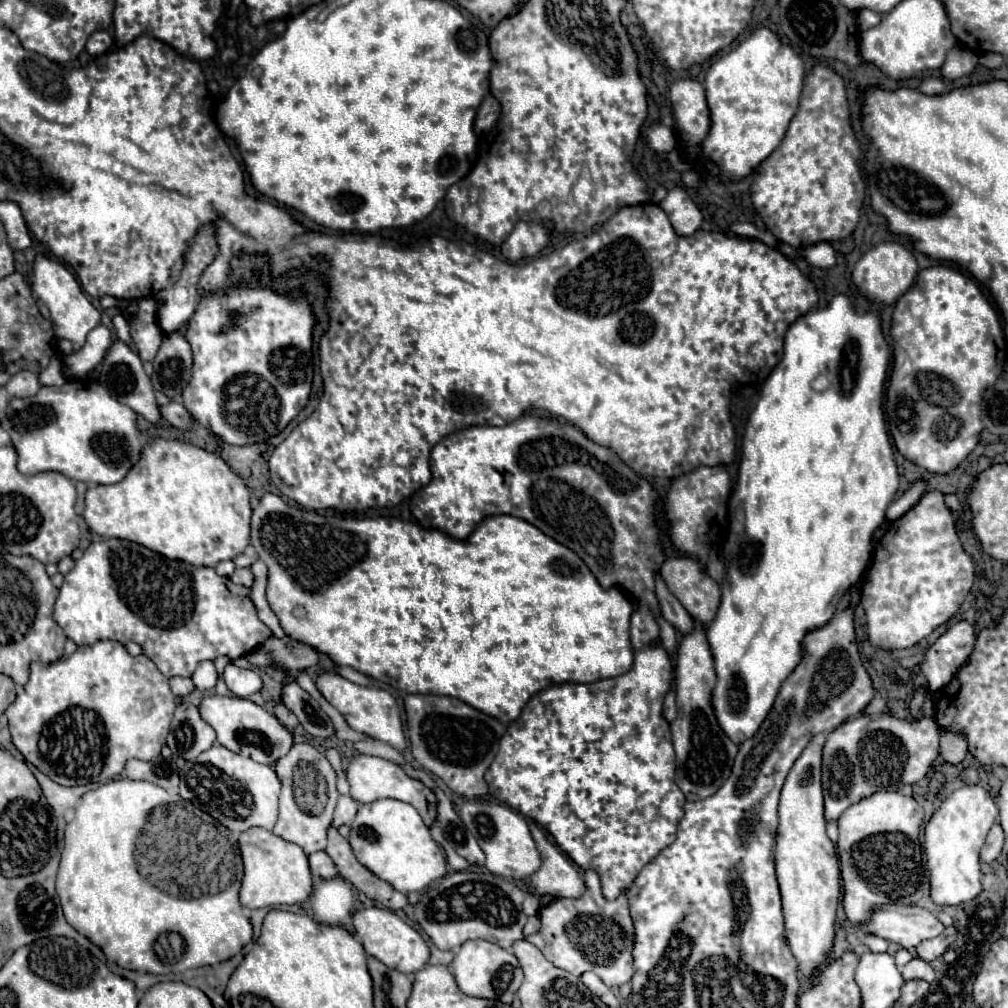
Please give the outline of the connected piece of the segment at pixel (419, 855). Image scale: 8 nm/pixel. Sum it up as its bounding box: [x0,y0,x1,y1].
[349,799,445,891]

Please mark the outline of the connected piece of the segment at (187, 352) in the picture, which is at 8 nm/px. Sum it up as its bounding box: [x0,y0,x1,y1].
[153,331,193,399]

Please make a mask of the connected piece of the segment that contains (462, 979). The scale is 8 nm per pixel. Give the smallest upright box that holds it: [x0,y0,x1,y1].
[451,939,523,1005]

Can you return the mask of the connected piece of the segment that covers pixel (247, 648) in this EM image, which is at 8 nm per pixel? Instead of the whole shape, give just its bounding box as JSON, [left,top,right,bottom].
[53,539,271,677]

